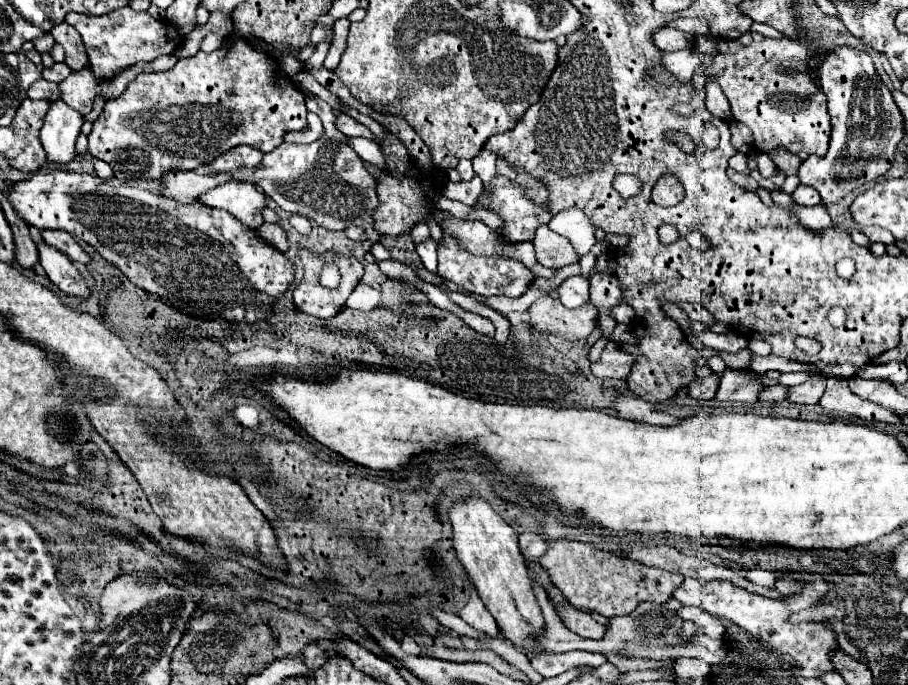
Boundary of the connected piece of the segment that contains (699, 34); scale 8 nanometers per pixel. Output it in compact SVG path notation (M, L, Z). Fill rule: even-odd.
M675 18L671 22L667 22L665 26L671 26L671 28L677 28L681 32L687 32L695 38L703 38L703 36L709 36L709 24L707 20L703 18Z

